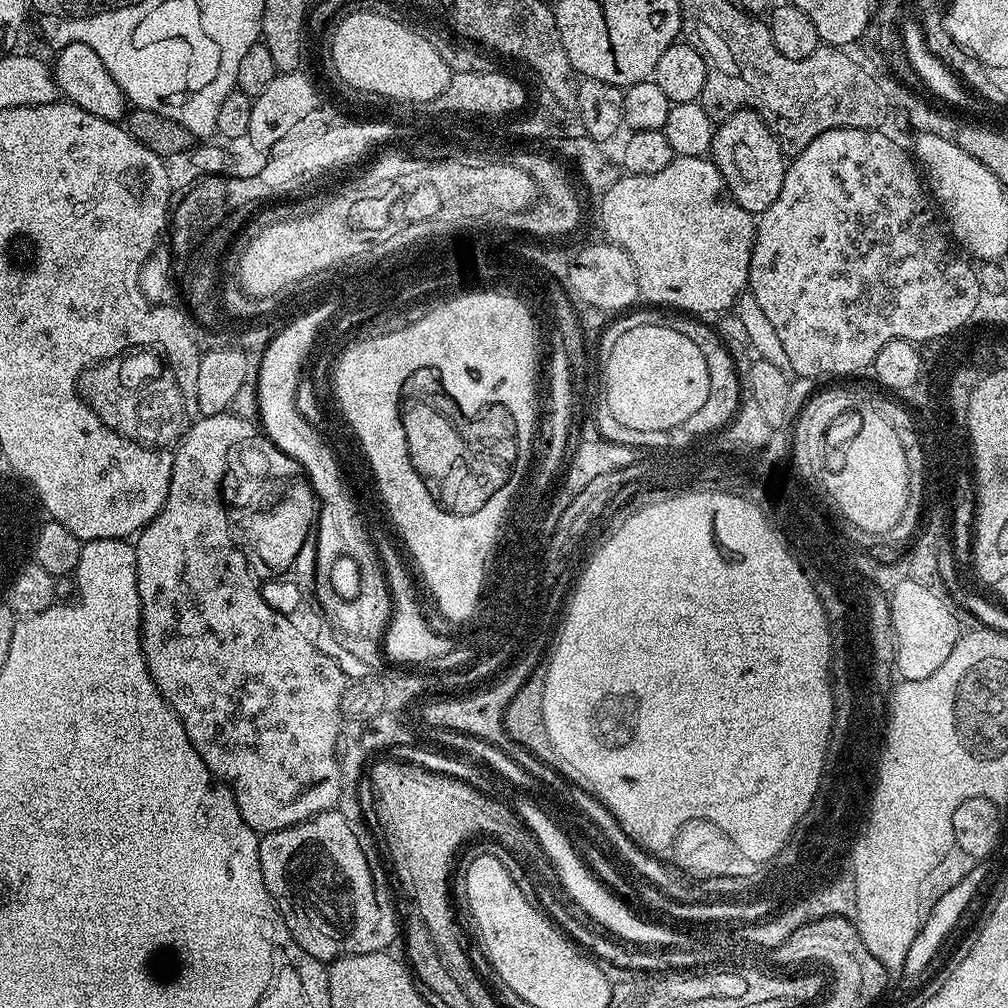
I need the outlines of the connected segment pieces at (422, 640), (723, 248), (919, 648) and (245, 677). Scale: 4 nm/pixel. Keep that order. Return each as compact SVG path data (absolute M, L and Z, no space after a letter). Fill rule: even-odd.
M377 535L374 541L376 541L375 555L384 565L384 577L392 595L392 617L384 632L383 655L387 659L389 656L390 659L397 660L400 664L427 666L431 659L440 658L456 648L458 643L457 629L444 622L441 622L436 628L428 628L428 624L424 624L424 616L420 616L420 608L416 608L416 603L420 598L413 599L411 597L412 591L418 588L418 584L398 547L397 541L391 535ZM399 551L402 557L400 557ZM403 559L406 565L404 565ZM407 567L410 573L408 573Z
M676 156L670 166L658 170L658 174L621 175L614 186L599 196L598 212L599 208L600 224L608 235L605 237L628 256L636 271L641 297L652 303L649 305L672 308L668 310L679 310L684 314L724 314L747 289L750 254L756 240L756 220L753 213L742 210L728 193L726 182L711 159Z
M905 578L891 589L892 605L888 612L892 615L892 640L896 643L896 668L906 680L930 678L942 662L946 662L950 650L954 650L956 639L962 634L962 627L954 613L948 609L944 596L926 590L918 582Z
M230 411L219 412L213 416L200 416L193 421L191 428L184 435L184 439L176 448L173 458L173 470L170 474L170 490L166 494L164 509L145 528L141 528L134 540L136 549L136 577L138 578L138 598L140 599L140 645L146 658L146 666L150 670L156 689L168 705L180 715L186 734L198 750L202 762L212 771L218 780L224 781L232 789L238 808L242 810L242 818L246 818L249 826L257 832L277 832L309 820L319 812L335 809L341 803L342 796L336 792L336 780L332 780L332 772L342 766L335 754L335 743L339 738L340 730L340 704L343 701L343 692L347 690L350 681L340 676L340 668L332 664L332 660L324 660L308 640L300 637L300 632L288 624L276 612L268 612L264 608L264 600L256 596L257 577L252 577L253 569L245 556L240 553L240 547L234 542L228 525L227 507L223 508L226 500L220 497L220 483L228 472L230 461L228 447L232 440L244 437L249 421Z

